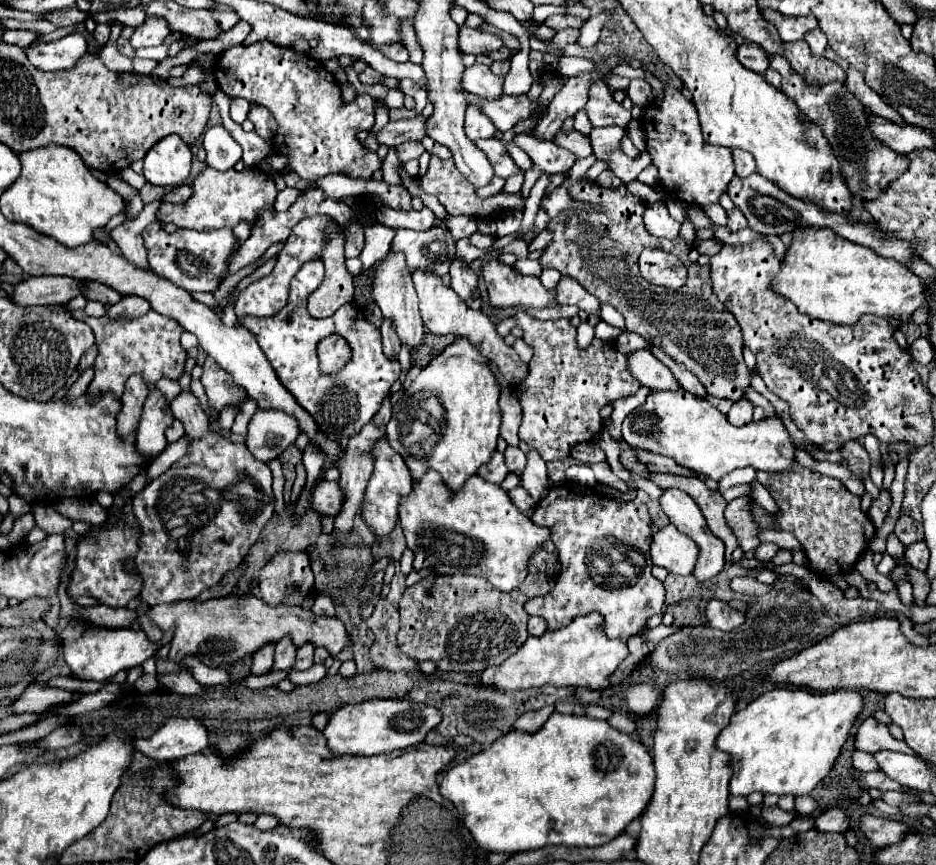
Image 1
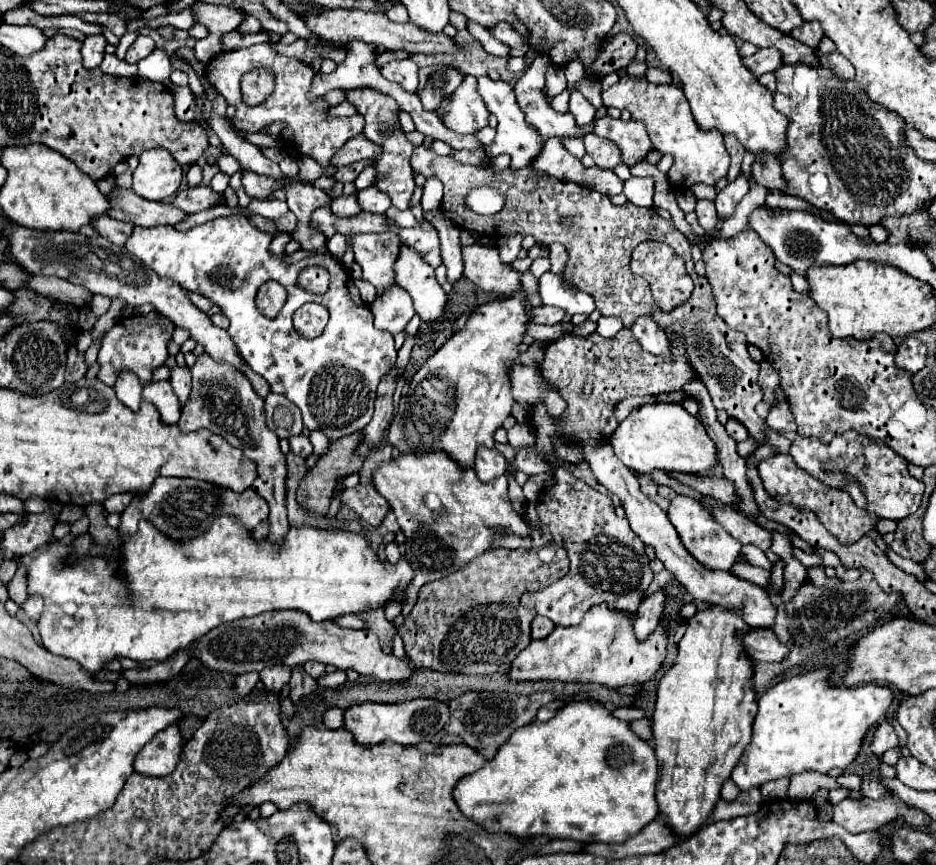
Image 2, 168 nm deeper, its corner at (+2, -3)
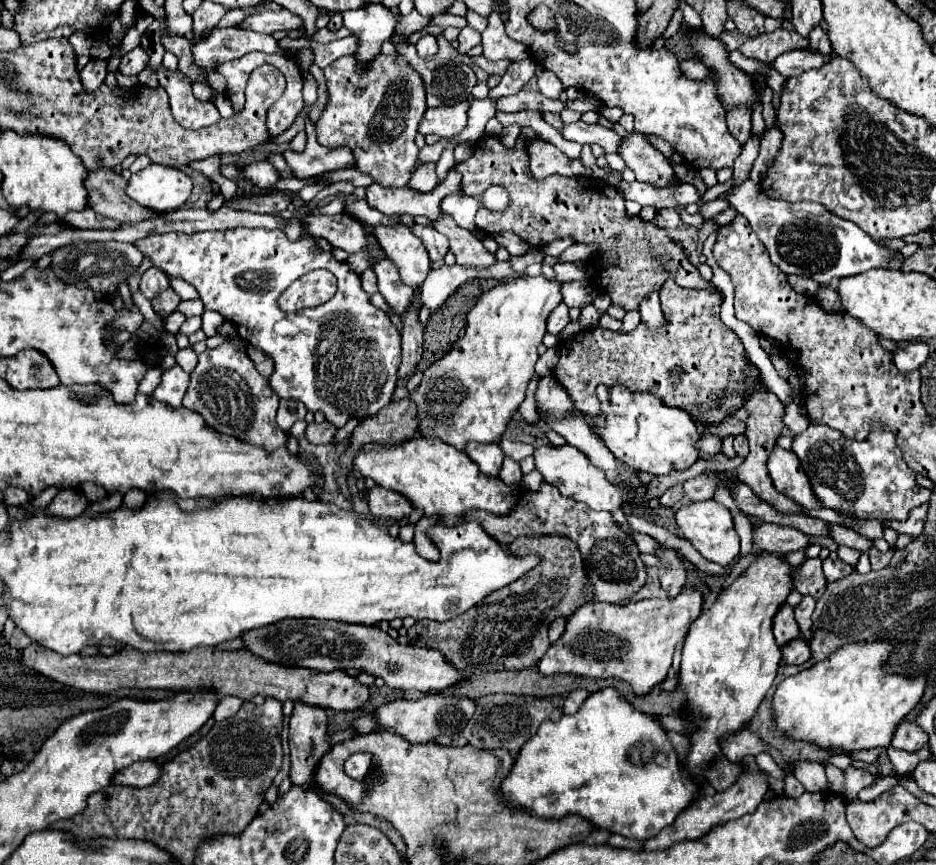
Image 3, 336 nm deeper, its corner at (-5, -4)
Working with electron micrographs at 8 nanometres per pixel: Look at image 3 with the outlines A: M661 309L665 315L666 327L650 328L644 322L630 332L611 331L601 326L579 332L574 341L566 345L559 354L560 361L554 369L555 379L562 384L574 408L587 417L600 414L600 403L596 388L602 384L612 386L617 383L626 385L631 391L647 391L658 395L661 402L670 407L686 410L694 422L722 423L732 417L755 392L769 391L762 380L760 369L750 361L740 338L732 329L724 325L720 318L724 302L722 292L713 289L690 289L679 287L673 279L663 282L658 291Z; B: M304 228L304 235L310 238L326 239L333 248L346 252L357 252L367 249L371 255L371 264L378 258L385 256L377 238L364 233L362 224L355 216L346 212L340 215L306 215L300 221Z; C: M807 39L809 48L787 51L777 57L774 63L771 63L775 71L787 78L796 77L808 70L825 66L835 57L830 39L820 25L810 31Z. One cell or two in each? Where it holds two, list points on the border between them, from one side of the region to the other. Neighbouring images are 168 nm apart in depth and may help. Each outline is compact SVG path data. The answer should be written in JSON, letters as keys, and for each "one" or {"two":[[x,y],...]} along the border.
{"A":"one","B":"one","C":{"two":[[809,47],[812,51],[818,51],[821,54],[832,54]]}}

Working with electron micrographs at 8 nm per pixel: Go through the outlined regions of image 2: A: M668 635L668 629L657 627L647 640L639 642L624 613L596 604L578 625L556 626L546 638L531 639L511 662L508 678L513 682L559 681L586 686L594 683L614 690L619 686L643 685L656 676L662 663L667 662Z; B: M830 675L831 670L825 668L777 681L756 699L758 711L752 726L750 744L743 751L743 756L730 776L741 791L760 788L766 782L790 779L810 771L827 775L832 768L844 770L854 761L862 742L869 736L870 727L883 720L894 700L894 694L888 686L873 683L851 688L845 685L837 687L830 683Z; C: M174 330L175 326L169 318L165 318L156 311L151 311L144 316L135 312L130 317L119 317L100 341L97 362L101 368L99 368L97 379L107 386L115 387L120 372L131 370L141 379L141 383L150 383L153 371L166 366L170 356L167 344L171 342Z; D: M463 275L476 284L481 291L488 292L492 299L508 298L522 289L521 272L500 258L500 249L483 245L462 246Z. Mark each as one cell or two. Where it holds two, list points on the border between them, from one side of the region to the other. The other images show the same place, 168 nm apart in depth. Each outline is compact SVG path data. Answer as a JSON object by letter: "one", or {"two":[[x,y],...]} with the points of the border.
{"A":"one","B":"one","C":"one","D":"one"}

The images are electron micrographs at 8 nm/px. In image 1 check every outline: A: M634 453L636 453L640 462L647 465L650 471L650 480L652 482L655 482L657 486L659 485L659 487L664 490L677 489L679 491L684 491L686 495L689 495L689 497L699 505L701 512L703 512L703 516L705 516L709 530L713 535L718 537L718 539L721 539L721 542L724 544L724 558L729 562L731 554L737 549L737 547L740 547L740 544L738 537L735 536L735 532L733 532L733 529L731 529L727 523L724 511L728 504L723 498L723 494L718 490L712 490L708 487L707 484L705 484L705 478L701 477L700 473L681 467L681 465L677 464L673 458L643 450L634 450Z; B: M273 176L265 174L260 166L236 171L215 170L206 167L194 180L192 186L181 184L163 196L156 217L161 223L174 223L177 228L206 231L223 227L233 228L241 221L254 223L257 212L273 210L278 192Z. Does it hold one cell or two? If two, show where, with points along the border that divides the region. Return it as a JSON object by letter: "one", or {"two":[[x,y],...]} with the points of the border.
{"A":{"two":[[650,472],[675,474],[699,476]]},"B":{"two":[[192,186],[193,192],[191,196],[182,203],[163,200]]}}

